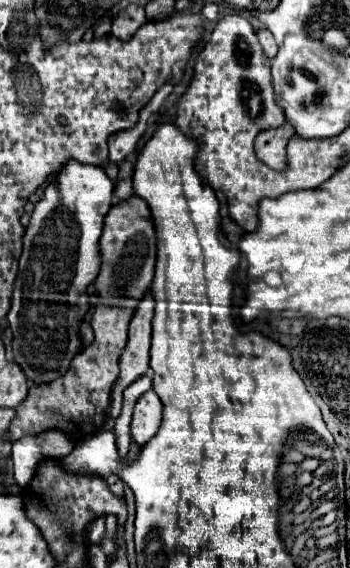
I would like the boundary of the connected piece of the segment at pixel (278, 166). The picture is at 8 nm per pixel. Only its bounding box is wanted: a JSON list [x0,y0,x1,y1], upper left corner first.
[254,123,294,171]

